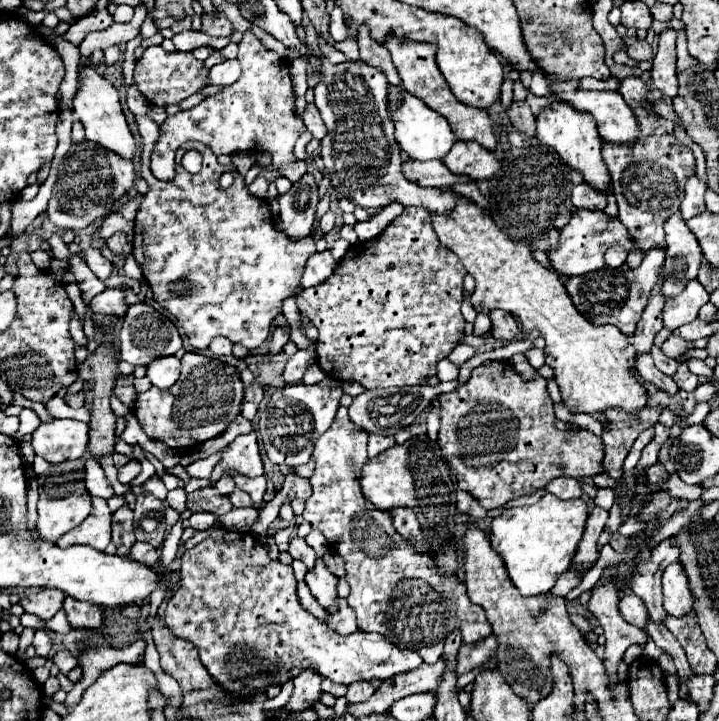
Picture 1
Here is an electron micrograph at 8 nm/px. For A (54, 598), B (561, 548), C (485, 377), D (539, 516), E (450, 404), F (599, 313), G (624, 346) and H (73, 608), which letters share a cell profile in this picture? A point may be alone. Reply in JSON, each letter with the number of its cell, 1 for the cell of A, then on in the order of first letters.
{"A":1,"B":2,"C":3,"D":2,"E":3,"F":4,"G":5,"H":6}

